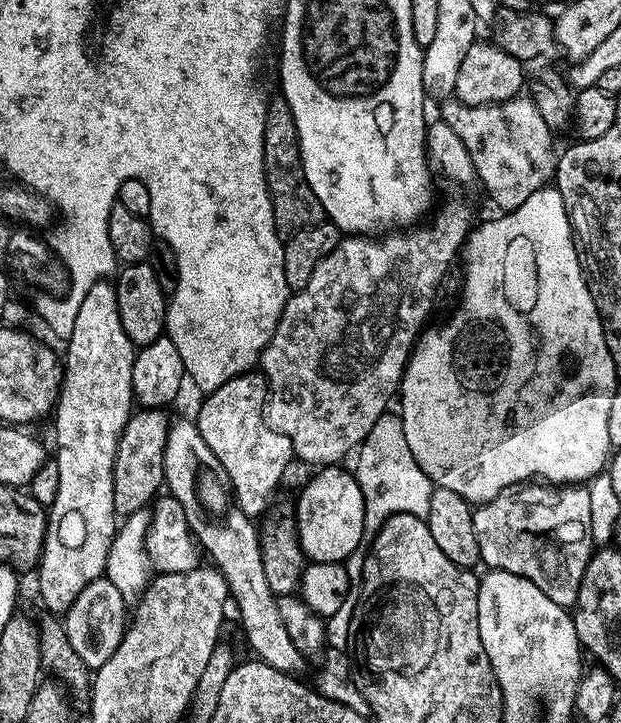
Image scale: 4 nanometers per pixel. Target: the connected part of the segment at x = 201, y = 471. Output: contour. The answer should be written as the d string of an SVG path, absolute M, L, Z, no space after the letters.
M173 419L169 423L166 450L163 451L163 474L167 495L178 498L178 502L182 502L182 510L186 510L186 518L192 535L196 537L201 549L207 555L208 552L212 555L211 563L220 569L225 582L228 583L231 599L234 604L236 600L236 608L240 611L240 624L244 627L244 636L248 639L249 646L252 647L251 655L266 666L274 666L274 670L300 674L306 664L306 657L297 650L294 642L290 642L290 633L287 632L286 626L282 622L278 597L272 593L269 584L266 583L266 573L262 571L259 527L251 519L240 518L240 521L232 528L232 536L228 536L227 530L218 521L212 520L212 516L227 514L228 500L230 504L228 493L230 485L222 462L218 462L218 458L214 458L214 450L210 450L210 446L206 446L206 440L202 438L193 419Z

